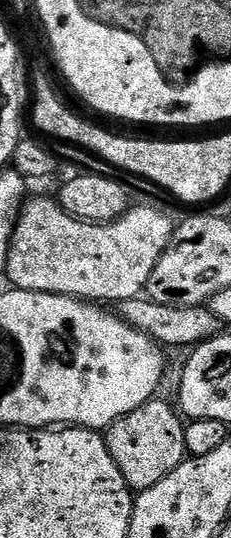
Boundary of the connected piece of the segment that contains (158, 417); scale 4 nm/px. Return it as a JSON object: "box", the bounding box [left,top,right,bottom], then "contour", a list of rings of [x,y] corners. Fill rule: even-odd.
{"box":[104,401,187,492],"contour":[[[158,401],[145,402],[140,408],[128,412],[128,416],[116,420],[104,434],[116,468],[120,468],[127,486],[134,492],[160,484],[160,480],[164,480],[164,476],[171,474],[187,457],[184,444],[186,426],[179,411],[171,403],[170,407],[168,403]]]}

